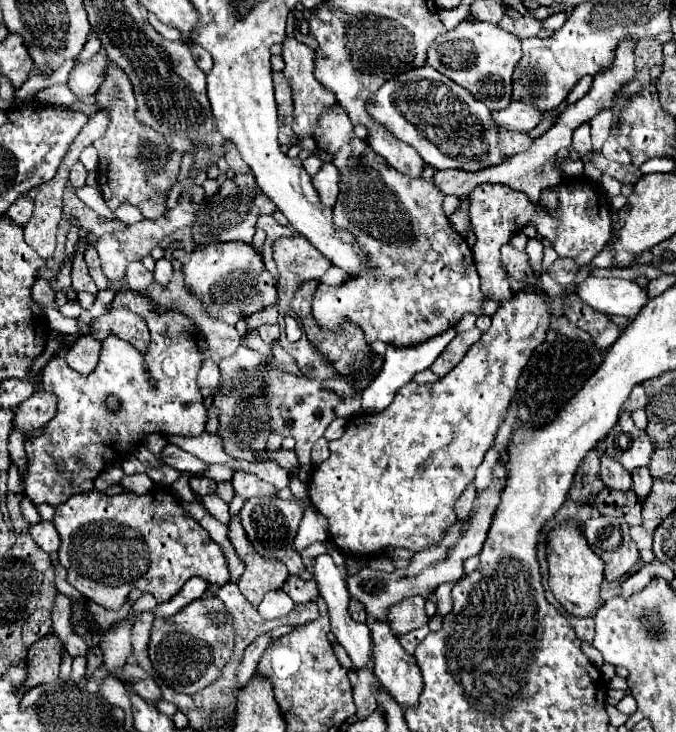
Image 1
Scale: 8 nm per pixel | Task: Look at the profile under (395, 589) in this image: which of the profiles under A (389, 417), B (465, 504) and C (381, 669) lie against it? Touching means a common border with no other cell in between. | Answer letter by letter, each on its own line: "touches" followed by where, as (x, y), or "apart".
A: touches (440, 541)
B: touches (470, 511)
C: touches (380, 621)

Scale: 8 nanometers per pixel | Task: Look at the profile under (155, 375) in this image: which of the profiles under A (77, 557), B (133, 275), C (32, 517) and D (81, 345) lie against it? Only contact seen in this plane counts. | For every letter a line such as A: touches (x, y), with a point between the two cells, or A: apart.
A: touches (73, 495)
B: touches (140, 294)
C: touches (30, 500)
D: touches (75, 369)

